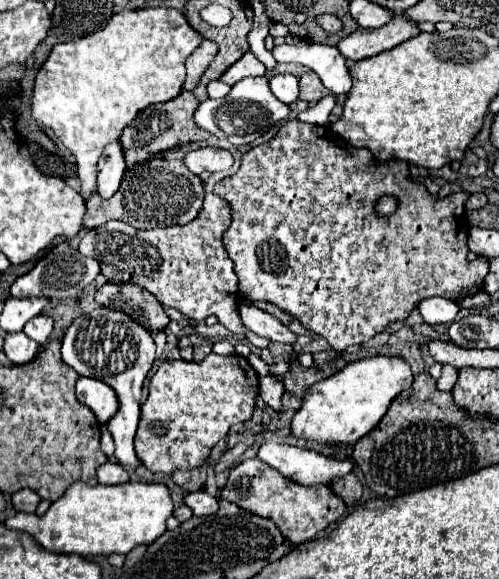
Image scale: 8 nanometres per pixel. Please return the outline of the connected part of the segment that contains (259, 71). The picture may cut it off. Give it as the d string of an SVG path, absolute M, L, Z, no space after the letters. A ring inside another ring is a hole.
M250 51L244 53L236 63L232 63L226 73L220 75L220 81L224 81L226 85L234 85L236 81L244 79L244 77L258 77L258 75L264 75L266 73L266 67L264 63L260 63Z

